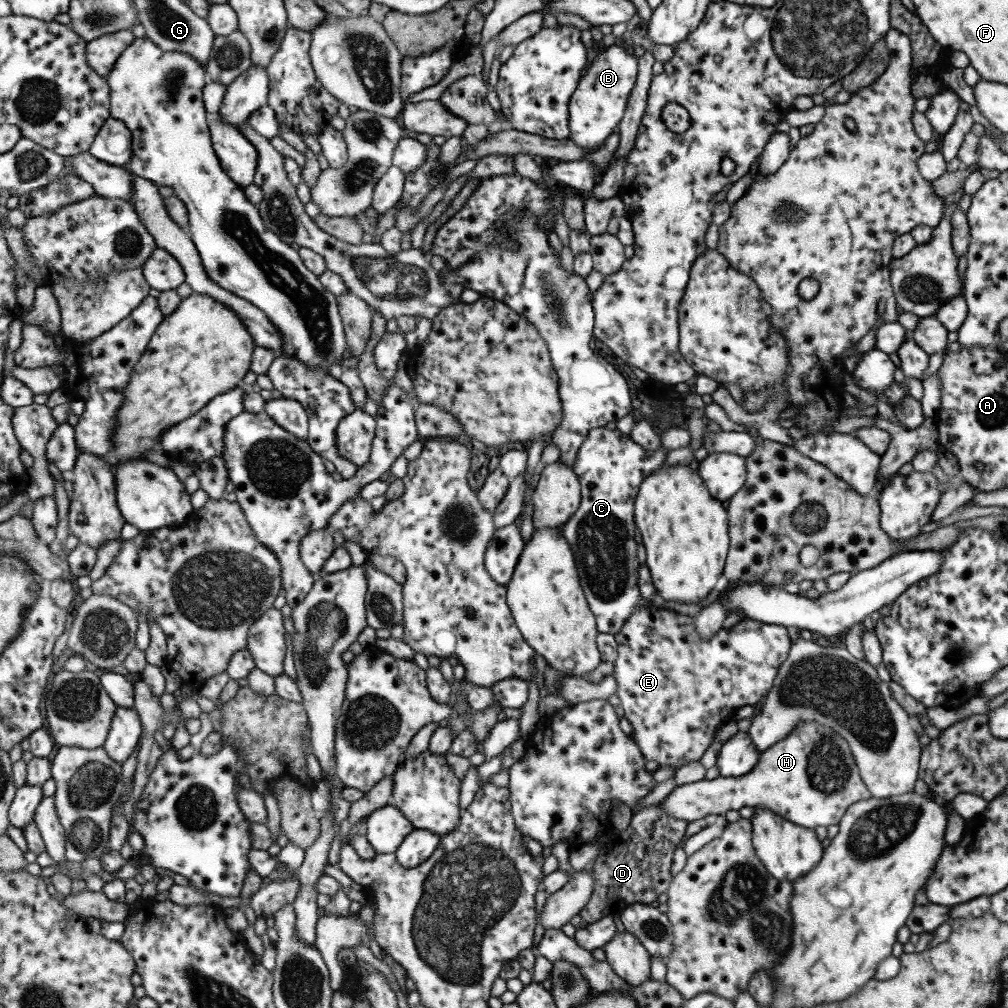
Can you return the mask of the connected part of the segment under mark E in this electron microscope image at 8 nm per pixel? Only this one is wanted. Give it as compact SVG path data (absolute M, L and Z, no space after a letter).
M643 599L642 602L644 602L644 605L641 605L636 611L633 611L632 615L624 622L620 630L612 634L616 641L616 657L612 662L612 676L616 682L615 696L619 700L619 706L623 708L625 720L628 720L631 724L632 733L629 737L638 746L644 760L647 762L653 760L653 762L657 762L659 767L676 766L678 769L683 764L691 762L691 760L699 760L701 754L707 750L707 747L712 742L716 731L722 724L725 724L725 721L732 719L732 714L737 708L740 706L754 706L754 704L757 704L761 700L761 696L767 694L777 675L779 665L787 658L791 640L787 635L785 626L765 624L757 621L751 622L748 618L741 619L728 629L719 629L714 635L711 635L711 638L700 639L697 637L694 627L694 617L677 613L672 609L666 609L666 607L657 608L657 602L648 601L647 599Z

